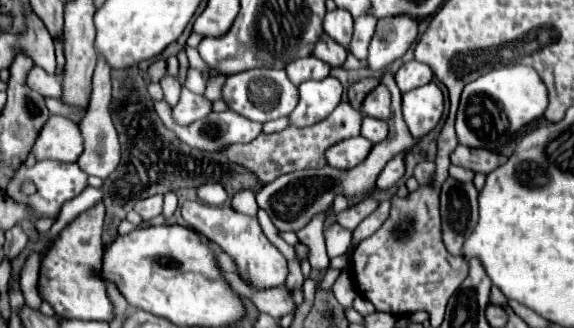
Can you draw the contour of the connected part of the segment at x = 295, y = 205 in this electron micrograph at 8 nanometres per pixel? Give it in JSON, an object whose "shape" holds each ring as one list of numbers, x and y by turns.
{"shape":[[384,72,380,82,390,90,392,94,392,114,388,118,388,124,390,124,390,134,386,140,382,140,380,144,374,144,372,146,372,152,368,154,368,158,352,168,352,170,336,170,332,166,326,166,326,168,320,168,320,170,300,170,300,172,292,172,292,174,284,174,280,178,276,178,274,182,270,182,268,186,264,186,258,194,256,194,256,202,260,208,264,208,272,220,272,224,280,230,280,232,298,232,300,228,304,228,314,214,318,212,324,212,332,200,338,196,338,194,344,194,346,198,354,198,354,196,360,196,360,194,366,194,380,170,384,170,384,166,388,164,388,160,392,160,392,156,404,152,404,150,410,150,418,144,416,138,412,138,404,118,402,118,402,94,394,82,394,74,392,72]]}

